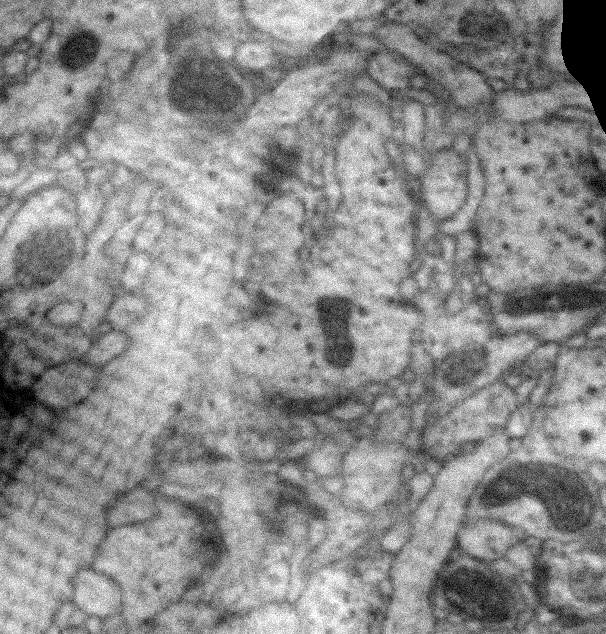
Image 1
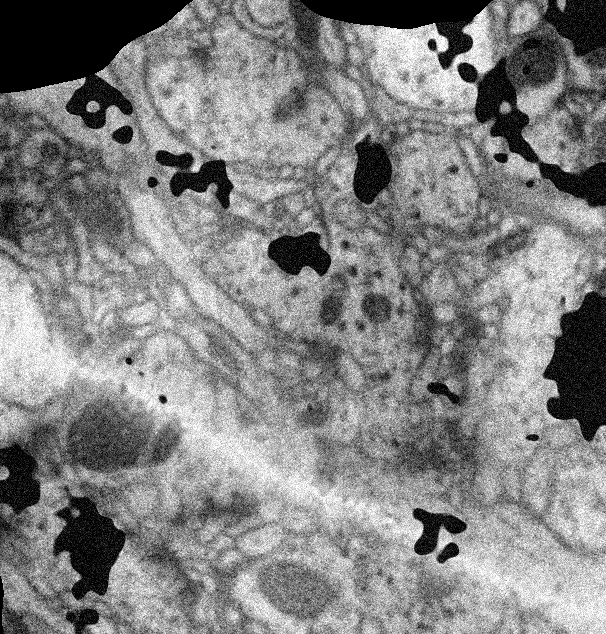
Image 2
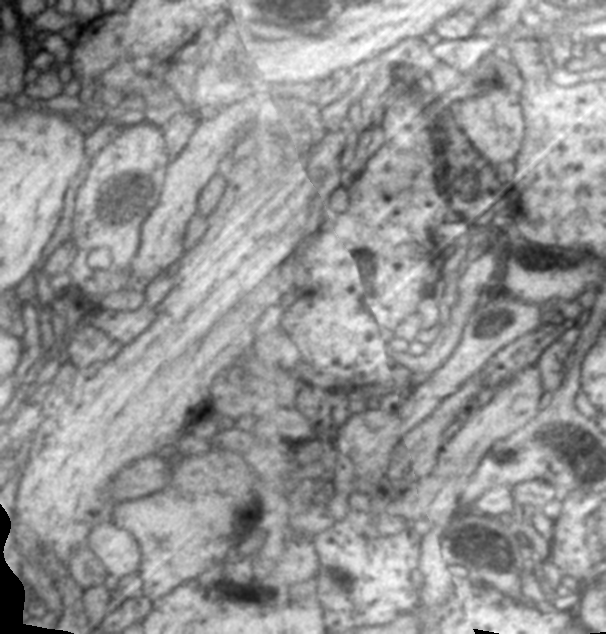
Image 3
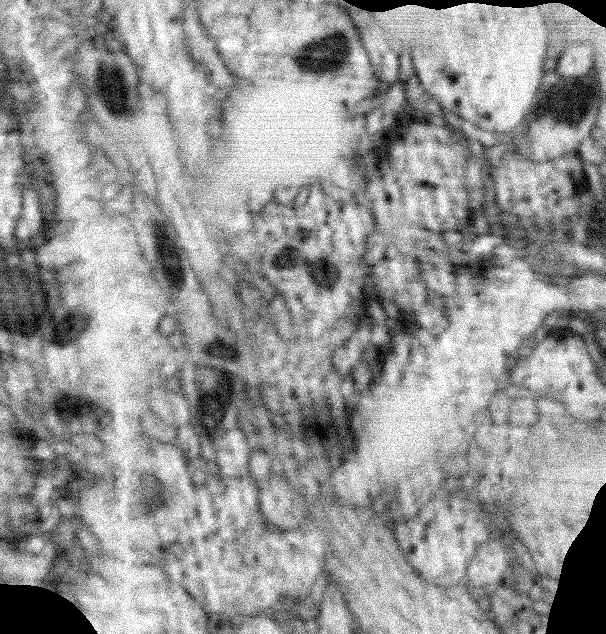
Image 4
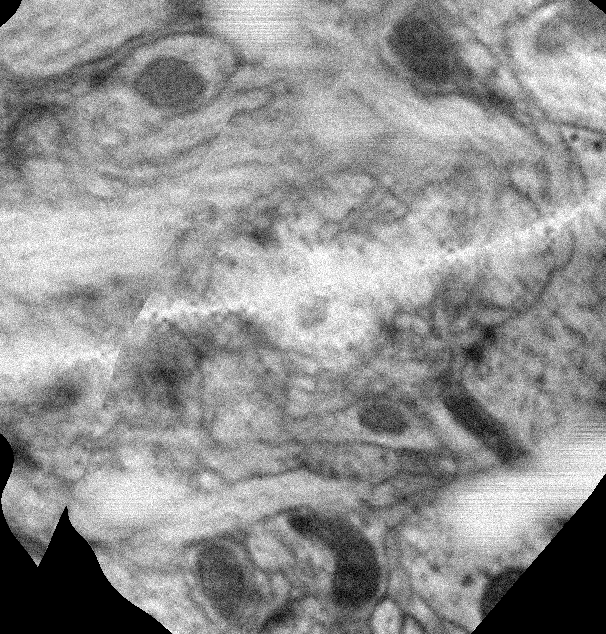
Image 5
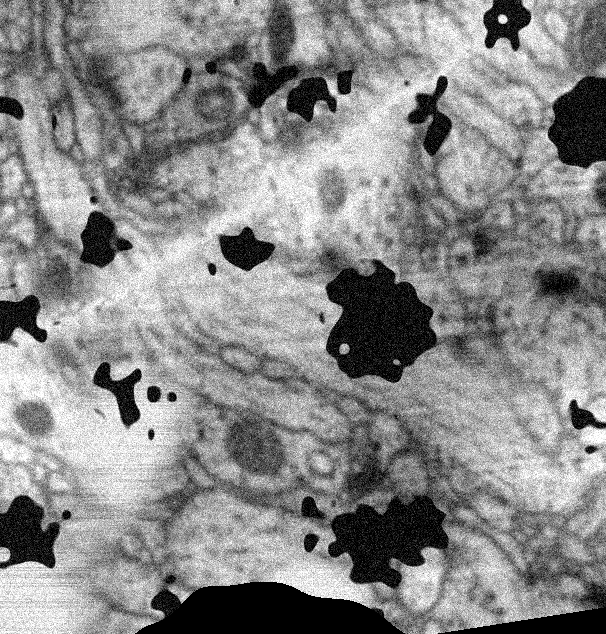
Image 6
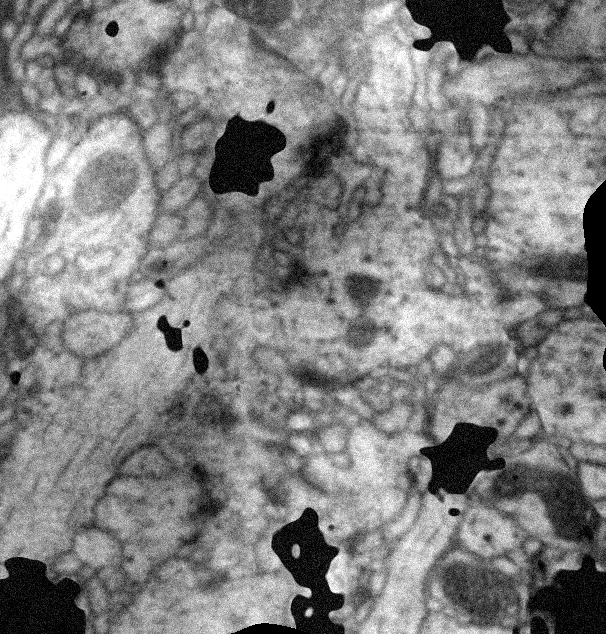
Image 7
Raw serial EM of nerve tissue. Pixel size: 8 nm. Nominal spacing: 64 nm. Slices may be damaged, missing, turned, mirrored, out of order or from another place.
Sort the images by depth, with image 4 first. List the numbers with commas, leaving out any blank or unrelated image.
4, 2, 7, 1, 5, 3, 6

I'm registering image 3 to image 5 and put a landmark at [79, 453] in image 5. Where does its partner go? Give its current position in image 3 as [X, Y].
[297, 551]

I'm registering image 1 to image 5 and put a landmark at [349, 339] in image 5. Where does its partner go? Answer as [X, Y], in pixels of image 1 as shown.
[383, 339]

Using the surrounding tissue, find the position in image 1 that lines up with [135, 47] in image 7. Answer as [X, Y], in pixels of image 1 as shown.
[56, 120]

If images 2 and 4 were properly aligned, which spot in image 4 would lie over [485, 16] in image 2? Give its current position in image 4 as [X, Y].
[538, 45]

